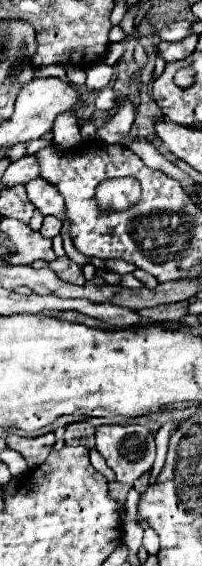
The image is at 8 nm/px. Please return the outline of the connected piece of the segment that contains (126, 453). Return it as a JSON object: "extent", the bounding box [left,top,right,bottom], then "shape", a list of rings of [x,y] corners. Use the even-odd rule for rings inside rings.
{"extent":[95,425,155,483],"shape":[[[105,425],[97,429],[95,439],[97,439],[97,451],[103,455],[109,469],[113,469],[115,479],[119,483],[133,483],[135,479],[139,479],[141,475],[153,469],[155,439],[147,427],[143,425]]]}

